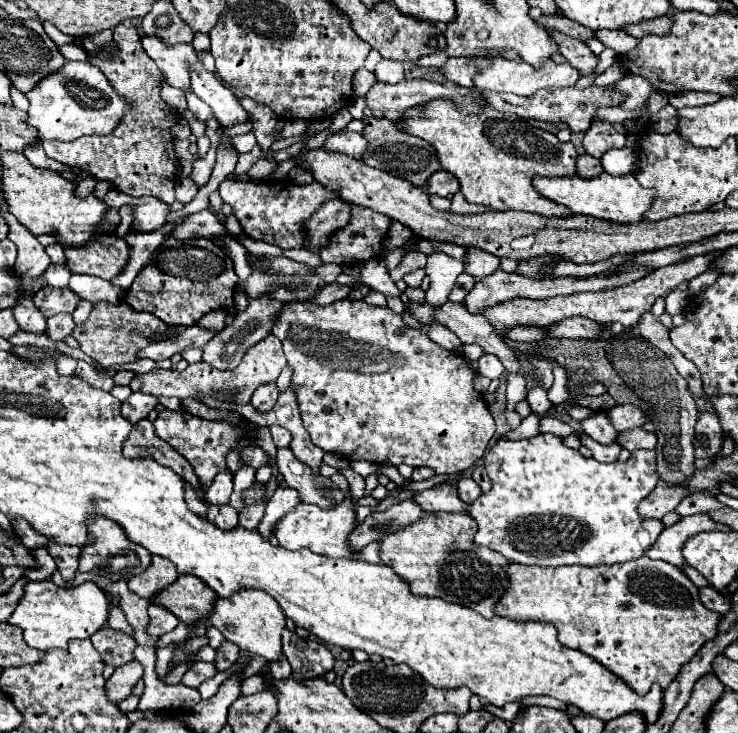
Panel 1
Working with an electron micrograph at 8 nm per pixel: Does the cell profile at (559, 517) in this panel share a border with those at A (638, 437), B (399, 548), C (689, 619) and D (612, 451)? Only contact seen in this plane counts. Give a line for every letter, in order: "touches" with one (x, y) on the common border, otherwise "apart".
A: touches (643, 449)
B: touches (484, 545)
C: touches (577, 564)
D: touches (602, 461)

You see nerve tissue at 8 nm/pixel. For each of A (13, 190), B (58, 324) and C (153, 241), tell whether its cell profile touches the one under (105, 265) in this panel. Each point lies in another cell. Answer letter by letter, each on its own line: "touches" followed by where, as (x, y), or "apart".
A: touches (91, 242)
B: apart
C: touches (128, 259)

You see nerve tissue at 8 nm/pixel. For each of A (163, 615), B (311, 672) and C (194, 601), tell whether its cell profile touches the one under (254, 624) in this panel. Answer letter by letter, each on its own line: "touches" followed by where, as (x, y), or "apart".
A: apart
B: touches (281, 641)
C: touches (211, 608)

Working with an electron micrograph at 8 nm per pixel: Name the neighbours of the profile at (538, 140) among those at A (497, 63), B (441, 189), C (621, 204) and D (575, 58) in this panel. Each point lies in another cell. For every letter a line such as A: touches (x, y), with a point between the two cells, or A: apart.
A: apart
B: touches (454, 176)
C: touches (549, 198)
D: apart

